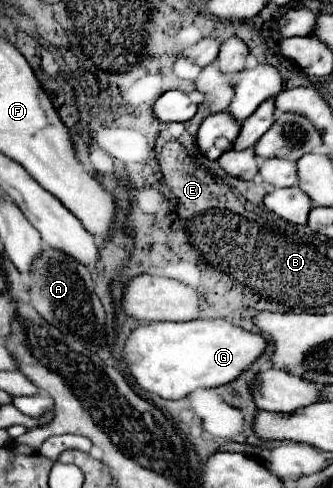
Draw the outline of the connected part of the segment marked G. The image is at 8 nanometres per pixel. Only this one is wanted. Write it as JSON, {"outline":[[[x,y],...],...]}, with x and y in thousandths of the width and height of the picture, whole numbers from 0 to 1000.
{"outline":[[[574,656],[574,660],[447,660],[411,668],[375,705],[369,734],[405,770],[411,787],[459,807],[477,807],[502,820],[538,820],[586,803],[592,795],[646,795],[670,791],[682,783],[700,783],[712,770],[724,770],[772,734],[796,721],[802,701],[784,684],[760,684],[748,676],[730,676],[682,656]]]}

